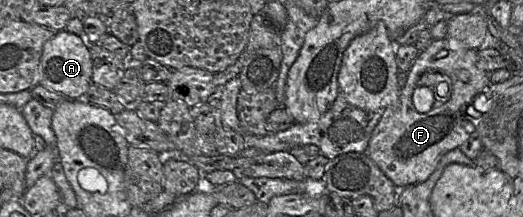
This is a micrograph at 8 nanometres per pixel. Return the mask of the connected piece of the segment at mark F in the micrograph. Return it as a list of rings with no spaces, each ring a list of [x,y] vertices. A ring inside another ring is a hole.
[[[452,38],[433,40],[425,51],[420,52],[408,72],[407,82],[400,90],[399,105],[383,110],[365,153],[397,188],[425,181],[444,154],[459,148],[468,139],[469,134],[463,126],[464,119],[478,129],[479,121],[469,109],[476,109],[475,98],[483,94],[491,84],[489,74],[478,67],[478,59],[479,50],[471,49]],[[427,72],[449,76],[452,93],[447,102],[434,105],[429,112],[420,113],[414,106],[413,92],[419,78]]]

